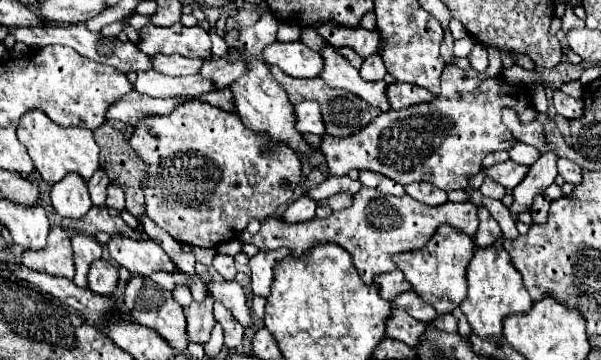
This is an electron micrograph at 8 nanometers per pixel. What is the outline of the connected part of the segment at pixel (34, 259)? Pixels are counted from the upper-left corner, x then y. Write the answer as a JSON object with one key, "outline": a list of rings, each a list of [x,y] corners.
{"outline":[[[52,228],[48,234],[48,246],[42,250],[26,250],[22,254],[22,264],[46,272],[50,276],[74,278],[74,252],[70,246],[70,236],[62,228]]]}

